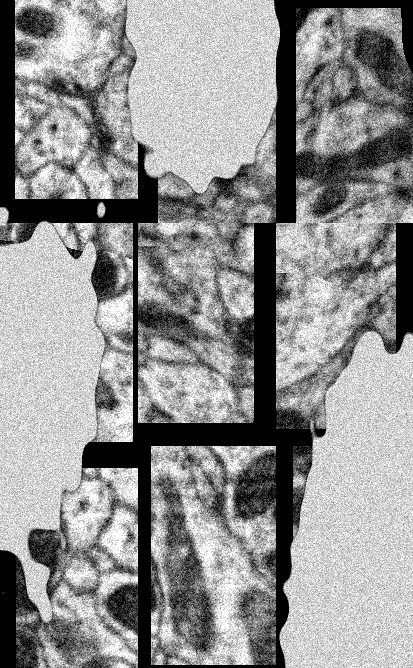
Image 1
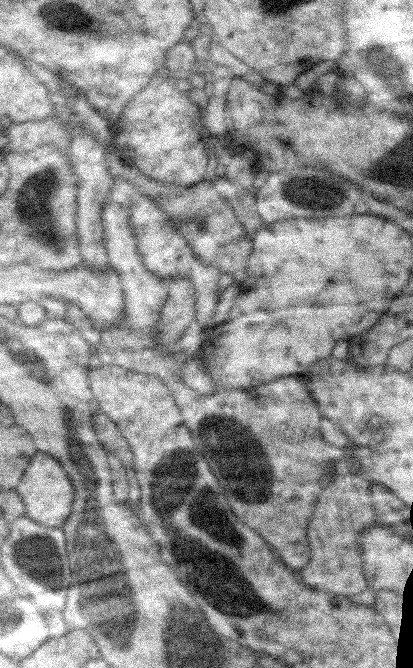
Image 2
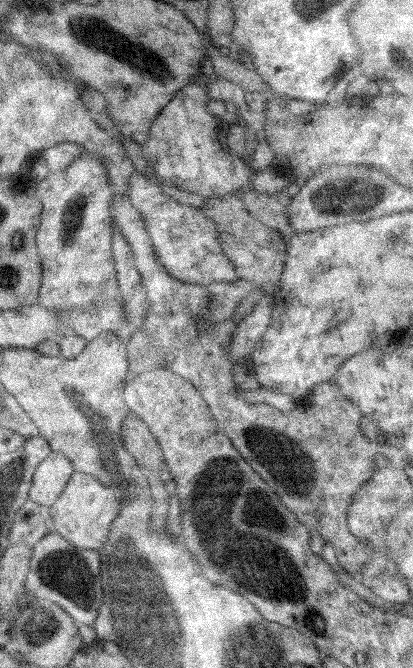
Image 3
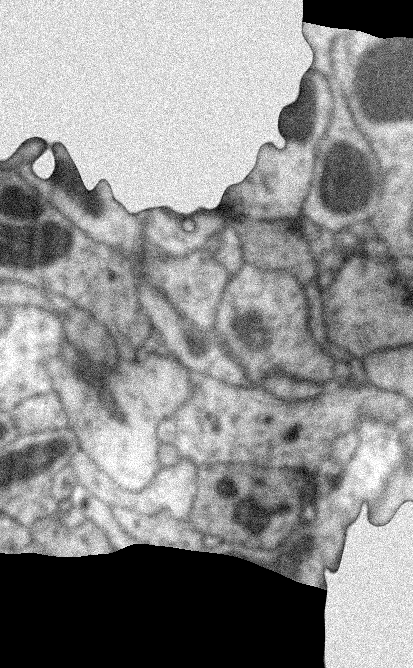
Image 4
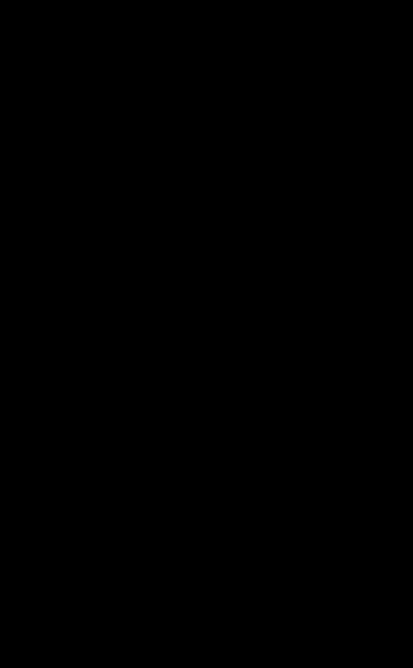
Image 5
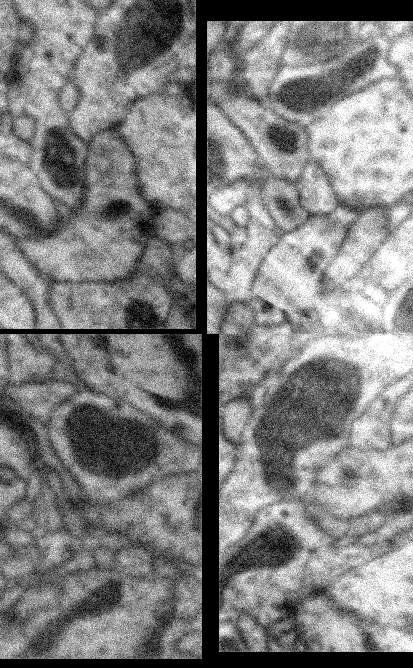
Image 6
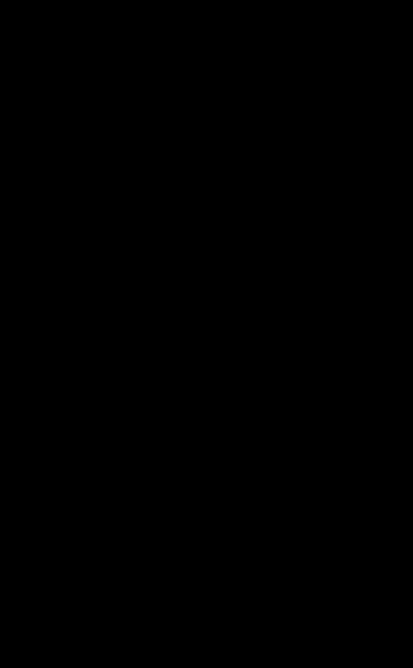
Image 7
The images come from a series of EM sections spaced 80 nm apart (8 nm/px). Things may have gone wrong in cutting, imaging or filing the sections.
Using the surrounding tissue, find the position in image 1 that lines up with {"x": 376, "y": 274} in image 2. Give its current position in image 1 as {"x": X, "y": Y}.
{"x": 357, "y": 233}

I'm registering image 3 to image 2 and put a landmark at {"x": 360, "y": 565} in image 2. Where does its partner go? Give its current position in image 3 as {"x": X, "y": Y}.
{"x": 403, "y": 568}

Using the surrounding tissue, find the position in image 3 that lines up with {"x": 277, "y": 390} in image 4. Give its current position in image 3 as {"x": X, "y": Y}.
{"x": 116, "y": 219}

